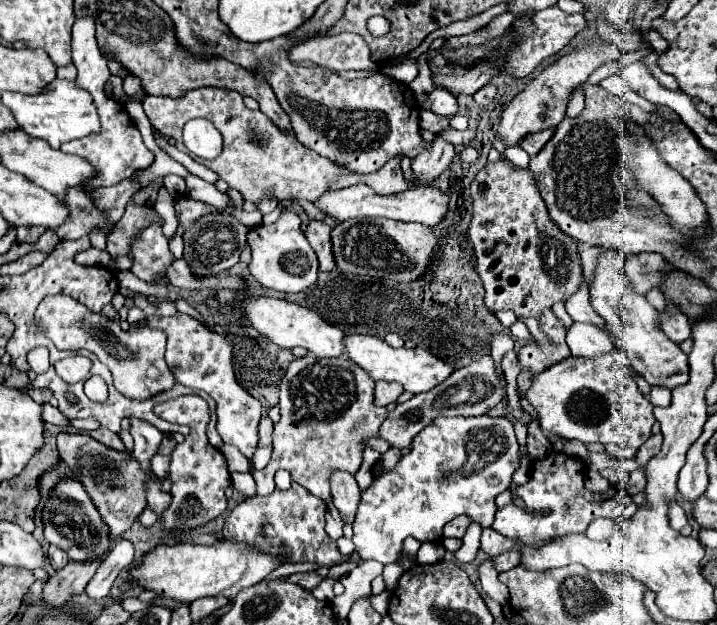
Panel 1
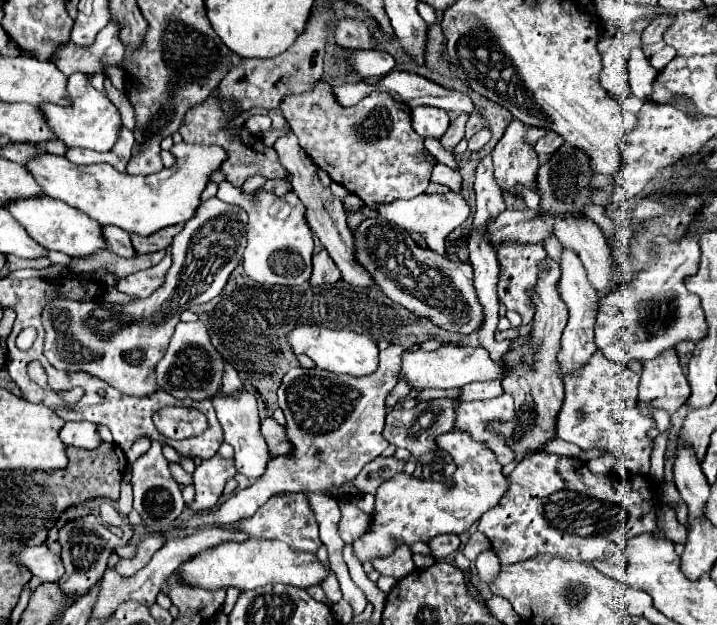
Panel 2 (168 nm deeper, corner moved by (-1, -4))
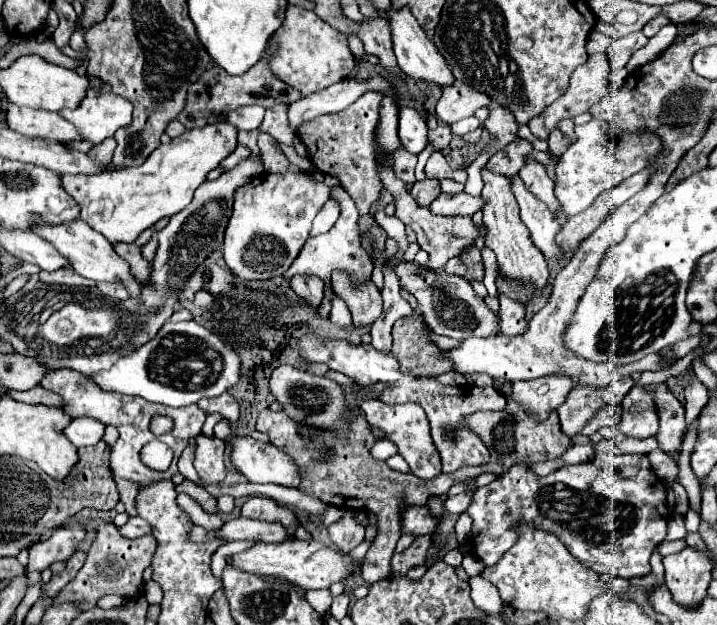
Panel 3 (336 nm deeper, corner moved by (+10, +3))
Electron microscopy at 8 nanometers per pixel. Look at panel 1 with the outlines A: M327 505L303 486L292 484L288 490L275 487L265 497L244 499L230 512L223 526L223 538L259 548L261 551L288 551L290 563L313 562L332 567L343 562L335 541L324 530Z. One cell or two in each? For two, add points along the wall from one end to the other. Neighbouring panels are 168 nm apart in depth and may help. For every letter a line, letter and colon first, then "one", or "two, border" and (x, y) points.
A: one

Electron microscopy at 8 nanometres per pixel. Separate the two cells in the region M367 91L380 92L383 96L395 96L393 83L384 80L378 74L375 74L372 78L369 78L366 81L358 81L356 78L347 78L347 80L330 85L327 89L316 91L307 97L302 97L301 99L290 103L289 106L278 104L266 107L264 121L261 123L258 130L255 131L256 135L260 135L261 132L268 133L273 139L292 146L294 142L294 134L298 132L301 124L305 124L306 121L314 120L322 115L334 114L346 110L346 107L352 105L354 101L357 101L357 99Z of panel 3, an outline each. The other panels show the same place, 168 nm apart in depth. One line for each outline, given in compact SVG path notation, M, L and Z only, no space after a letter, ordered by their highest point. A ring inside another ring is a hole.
M375 74L366 81L347 78L329 88L311 93L307 97L290 103L287 109L287 120L292 132L297 133L301 124L314 120L322 115L334 114L346 110L346 107L357 101L363 93L376 91L383 96L395 96L393 83Z
M285 104L266 107L264 121L261 123L258 130L255 131L256 135L260 135L261 132L268 133L273 139L292 146L295 133L289 128L287 109L288 106L285 106Z

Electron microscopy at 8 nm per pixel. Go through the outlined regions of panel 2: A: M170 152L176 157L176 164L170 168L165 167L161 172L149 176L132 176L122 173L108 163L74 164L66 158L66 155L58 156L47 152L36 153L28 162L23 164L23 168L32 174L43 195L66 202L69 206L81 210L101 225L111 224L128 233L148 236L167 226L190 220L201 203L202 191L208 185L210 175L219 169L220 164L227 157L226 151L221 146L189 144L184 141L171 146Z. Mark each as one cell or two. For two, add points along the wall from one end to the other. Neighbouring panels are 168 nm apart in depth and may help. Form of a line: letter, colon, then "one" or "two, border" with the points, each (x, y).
A: one

